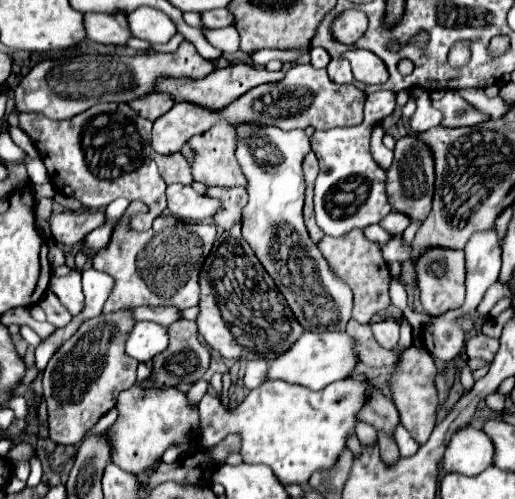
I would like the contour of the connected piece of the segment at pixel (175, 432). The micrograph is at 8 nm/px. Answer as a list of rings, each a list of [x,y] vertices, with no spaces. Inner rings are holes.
[[[135,382],[133,388],[121,392],[115,408],[119,416],[103,434],[111,444],[111,462],[125,472],[143,472],[151,468],[169,446],[185,440],[195,442],[199,438],[197,408],[189,408],[187,396],[175,388],[143,388]]]

